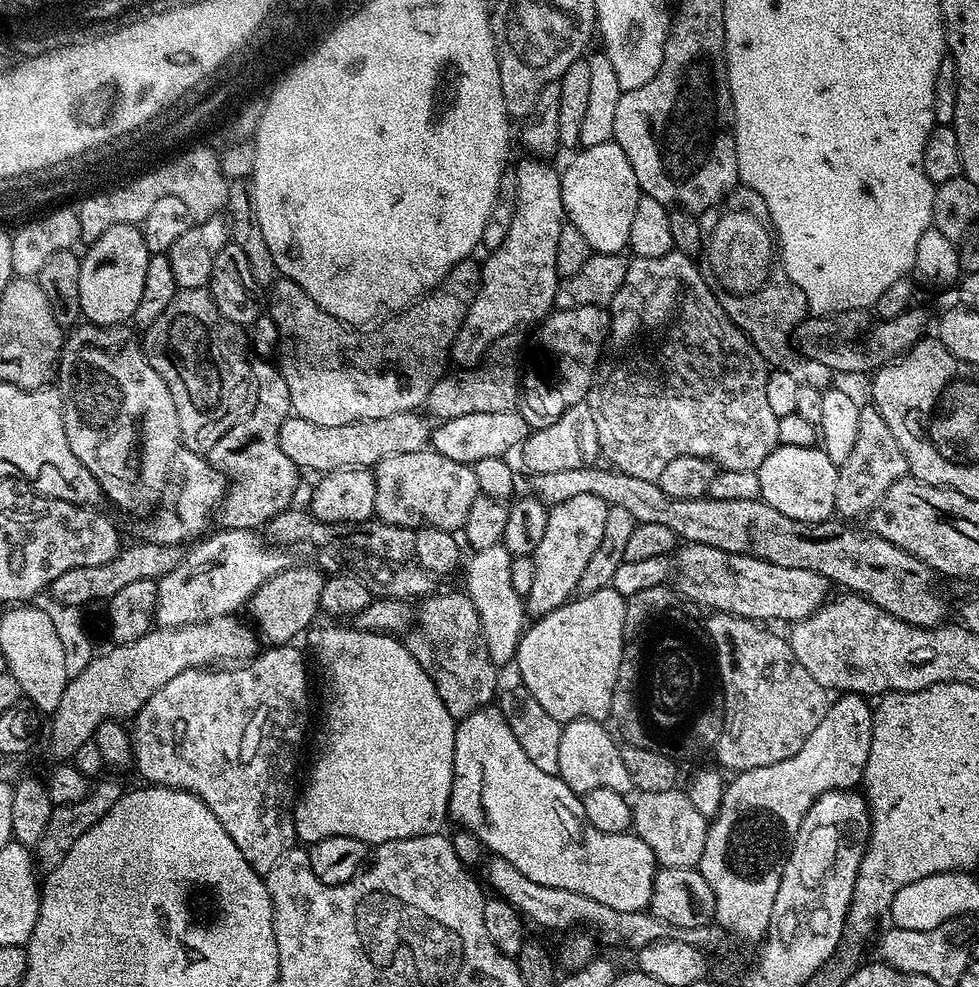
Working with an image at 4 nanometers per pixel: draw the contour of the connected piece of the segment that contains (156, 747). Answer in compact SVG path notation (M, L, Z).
M291 643L269 647L269 652L261 654L257 660L249 662L245 668L232 668L229 672L208 672L212 670L201 670L198 668L187 668L182 674L170 678L162 690L158 690L140 707L131 721L130 745L134 768L145 776L147 783L152 786L162 788L174 788L177 792L189 792L191 796L197 796L222 822L226 834L238 846L242 858L255 872L266 874L274 862L289 848L293 847L296 840L296 827L294 826L294 792L292 796L292 779L296 776L296 751L300 748L300 743L304 740L304 707L308 704L308 672L304 669L304 656L298 649L292 648Z

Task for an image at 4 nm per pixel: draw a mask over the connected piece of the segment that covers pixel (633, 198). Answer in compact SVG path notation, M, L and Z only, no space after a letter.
M615 142L590 146L576 154L572 165L563 169L560 177L567 223L578 226L579 232L586 237L586 242L590 242L593 253L623 253L628 248L634 210L642 195L638 178L634 178L634 170L626 154L622 154Z

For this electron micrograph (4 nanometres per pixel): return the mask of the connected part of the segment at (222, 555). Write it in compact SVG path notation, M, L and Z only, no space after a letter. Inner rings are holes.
M224 528L213 534L209 540L196 544L185 551L184 557L170 570L170 574L161 576L156 586L156 619L157 625L165 628L180 628L183 624L208 622L220 618L226 612L232 612L239 604L251 601L252 596L274 574L286 566L286 560L278 550L263 552L257 533L249 529Z

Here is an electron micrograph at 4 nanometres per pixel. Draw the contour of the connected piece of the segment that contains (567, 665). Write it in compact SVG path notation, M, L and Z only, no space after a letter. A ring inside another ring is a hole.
M612 587L603 588L589 596L577 595L575 598L555 608L553 612L539 617L536 624L527 629L520 638L516 651L514 668L520 671L519 683L538 698L542 710L550 714L550 718L567 722L569 720L609 719L612 711L612 695L614 682L618 678L618 666L626 651L624 623L626 622L625 596L618 594Z

